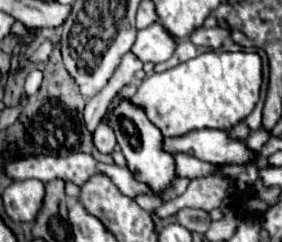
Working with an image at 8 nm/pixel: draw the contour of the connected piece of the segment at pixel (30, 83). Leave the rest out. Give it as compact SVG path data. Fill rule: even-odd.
M40 70L30 72L25 81L25 93L28 97L36 94L39 91L43 80L43 73Z

